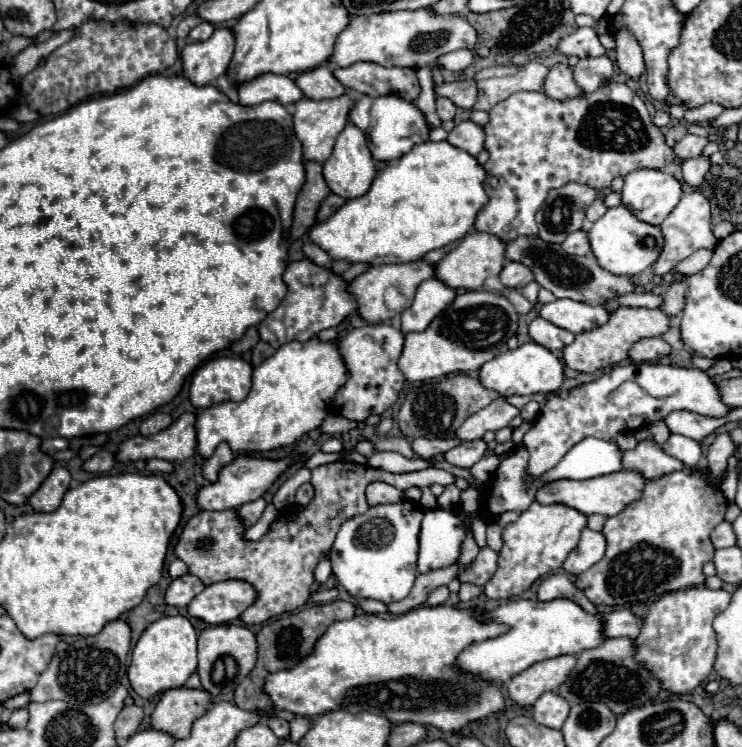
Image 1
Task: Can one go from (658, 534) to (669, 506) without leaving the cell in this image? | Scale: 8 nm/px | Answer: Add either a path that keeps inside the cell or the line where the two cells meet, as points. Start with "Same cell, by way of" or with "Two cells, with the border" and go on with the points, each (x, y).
Same cell, by way of (662, 518)

